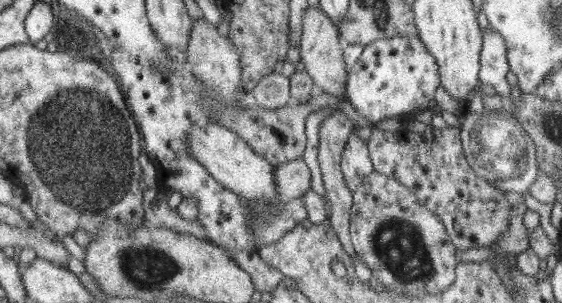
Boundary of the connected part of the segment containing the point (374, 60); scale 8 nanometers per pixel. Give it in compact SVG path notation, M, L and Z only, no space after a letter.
M418 35L379 39L364 46L357 65L349 72L346 96L363 118L378 125L379 122L387 119L402 118L409 112L428 109L429 103L434 100L435 90L441 86L437 71L439 71L439 66L437 66L435 57L428 52Z

